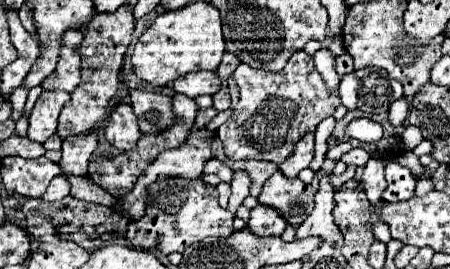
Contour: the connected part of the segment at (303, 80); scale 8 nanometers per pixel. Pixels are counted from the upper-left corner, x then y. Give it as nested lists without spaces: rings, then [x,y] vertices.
[[[297,51],[283,71],[269,73],[253,69],[245,63],[233,71],[233,79],[239,87],[241,99],[233,115],[217,129],[227,159],[263,159],[281,165],[293,151],[293,145],[303,133],[315,129],[325,117],[333,115],[341,99],[329,93],[321,75],[313,65],[313,57],[305,51]]]

